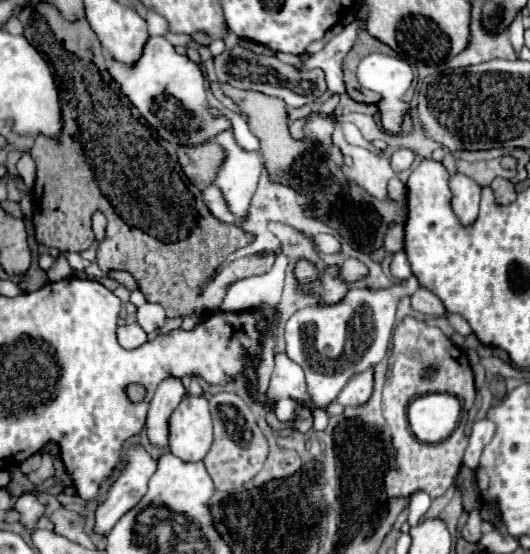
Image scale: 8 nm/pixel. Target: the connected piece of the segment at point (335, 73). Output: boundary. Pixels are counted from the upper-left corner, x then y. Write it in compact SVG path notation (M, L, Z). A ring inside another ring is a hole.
M360 21L350 23L348 27L342 29L342 33L338 33L334 39L330 39L330 41L326 43L326 47L324 47L320 53L310 55L306 61L298 63L296 69L298 69L298 71L310 71L310 69L320 67L320 69L326 73L328 89L330 89L332 93L342 95L342 93L344 93L342 59L344 59L344 55L352 49L352 45L354 45L354 41L356 41L356 35L358 35L360 27L362 27Z

